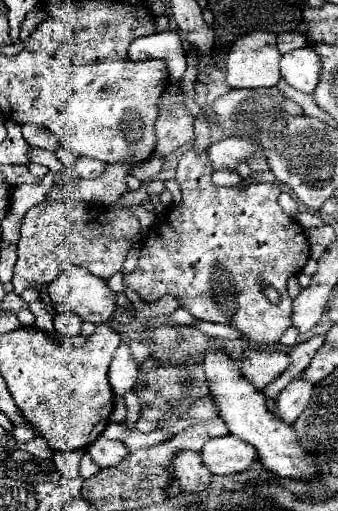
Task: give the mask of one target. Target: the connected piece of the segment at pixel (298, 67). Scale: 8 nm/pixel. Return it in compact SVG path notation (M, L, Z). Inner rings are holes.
M306 45L300 51L282 55L280 73L282 79L294 89L304 93L314 93L316 83L320 79L320 57L310 45Z

